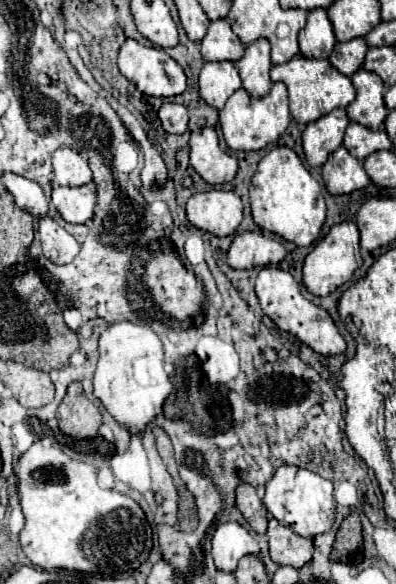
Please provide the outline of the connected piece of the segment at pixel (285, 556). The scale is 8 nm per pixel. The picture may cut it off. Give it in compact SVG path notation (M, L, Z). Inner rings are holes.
M275 518L269 520L267 530L269 540L269 554L271 560L279 566L293 566L301 568L311 560L313 554L313 540L295 534L293 530L281 526Z

